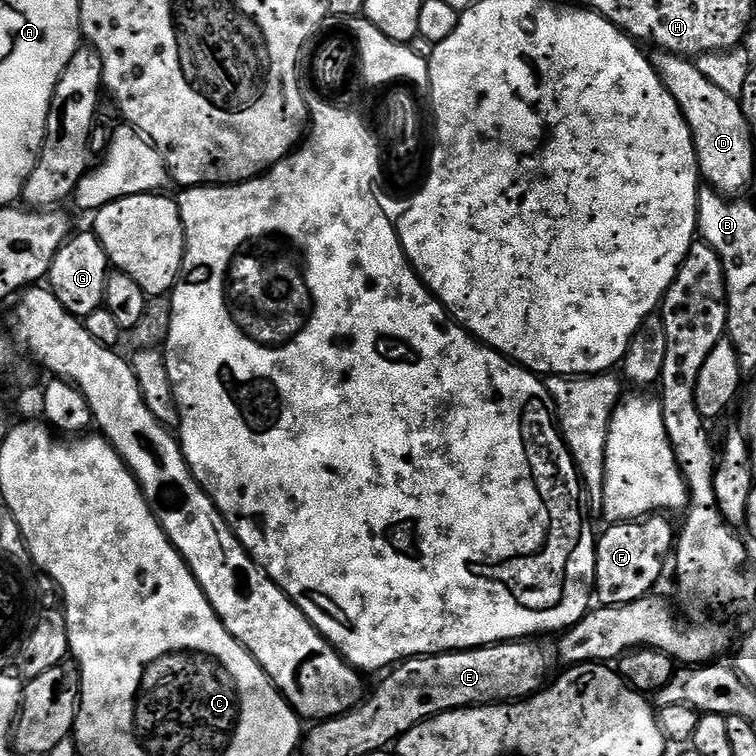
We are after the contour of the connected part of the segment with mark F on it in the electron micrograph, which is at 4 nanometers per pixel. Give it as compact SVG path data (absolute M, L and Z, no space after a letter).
M653 514L638 520L616 522L596 542L596 587L594 596L601 605L629 604L649 595L664 572L664 559L674 548L674 528L667 515Z

